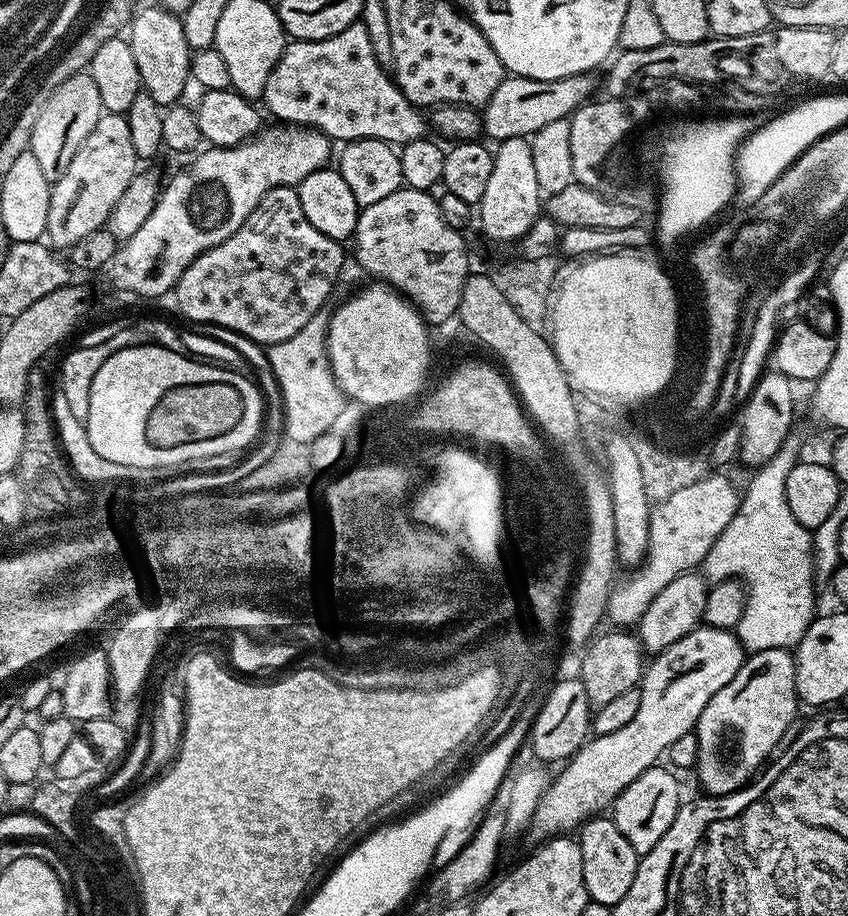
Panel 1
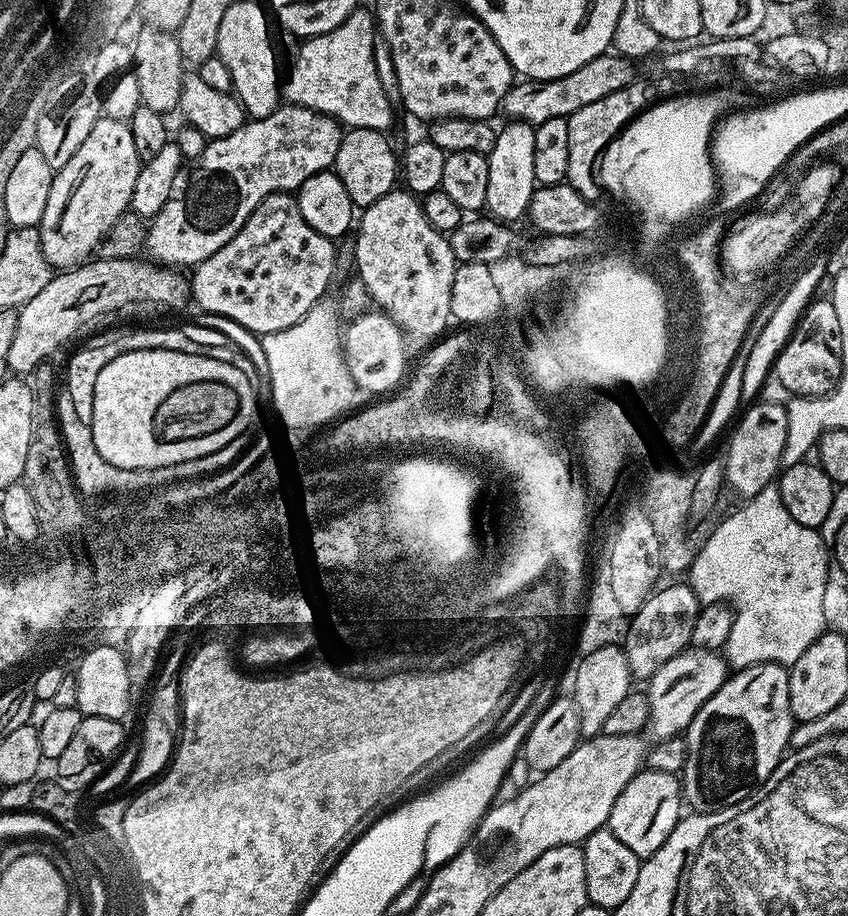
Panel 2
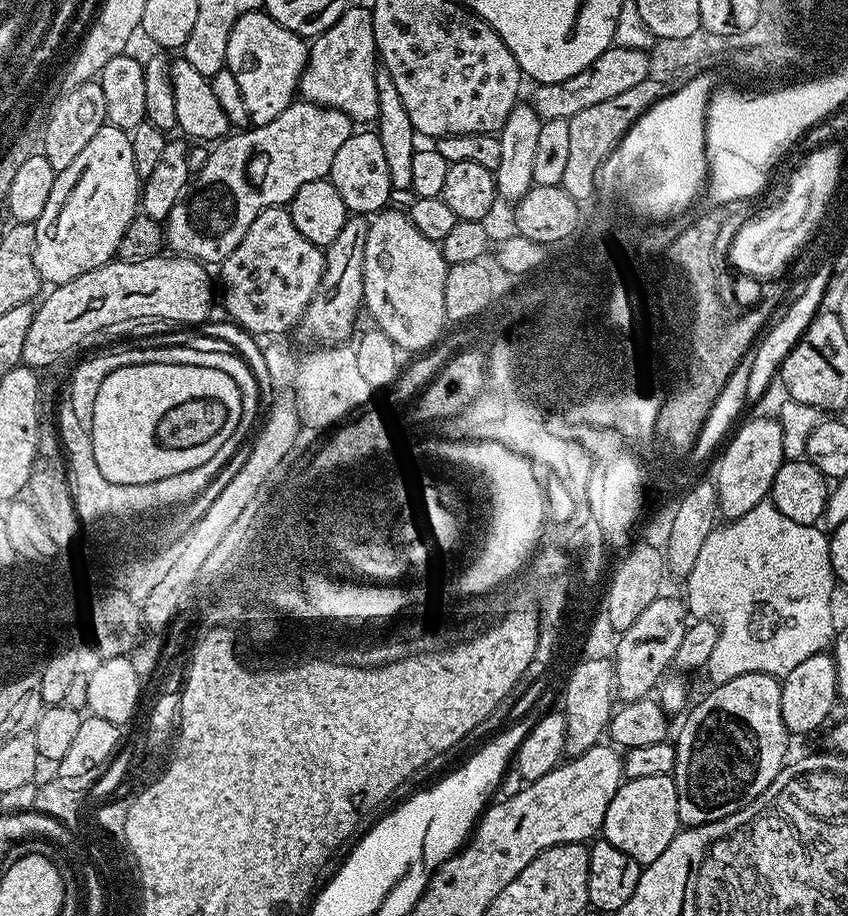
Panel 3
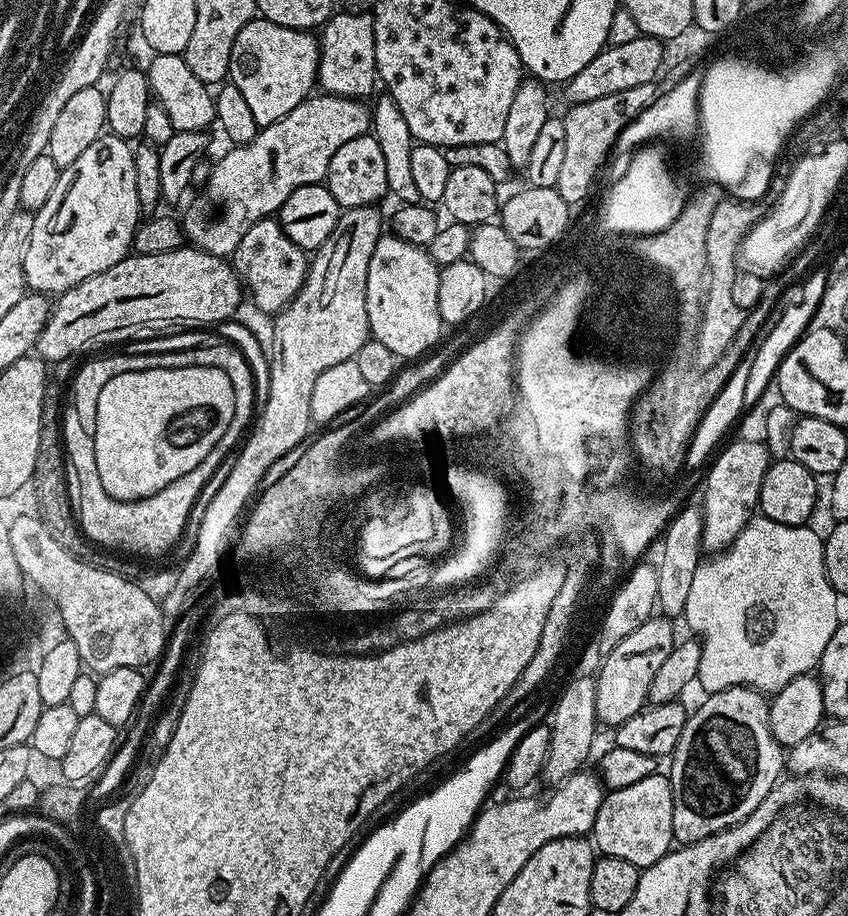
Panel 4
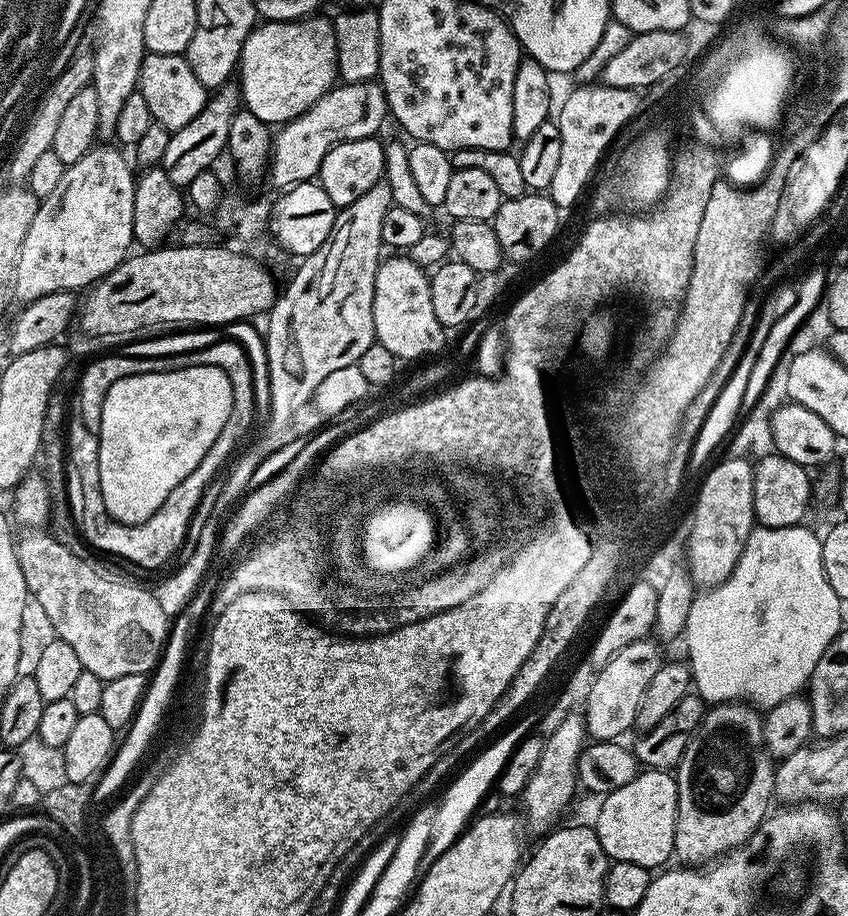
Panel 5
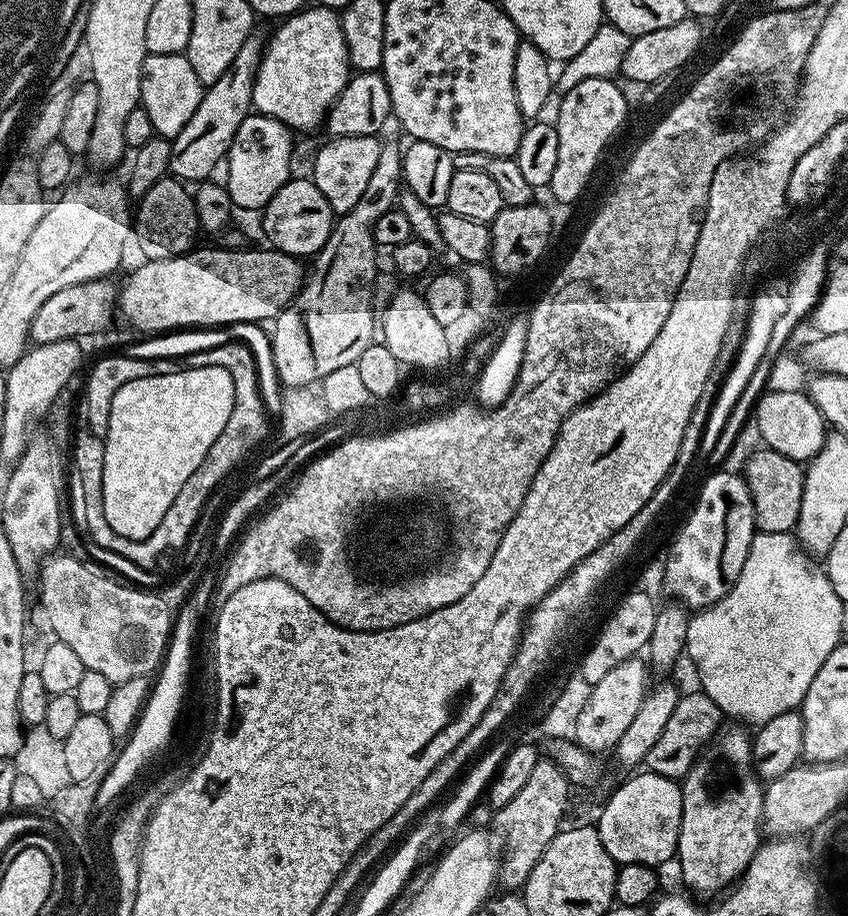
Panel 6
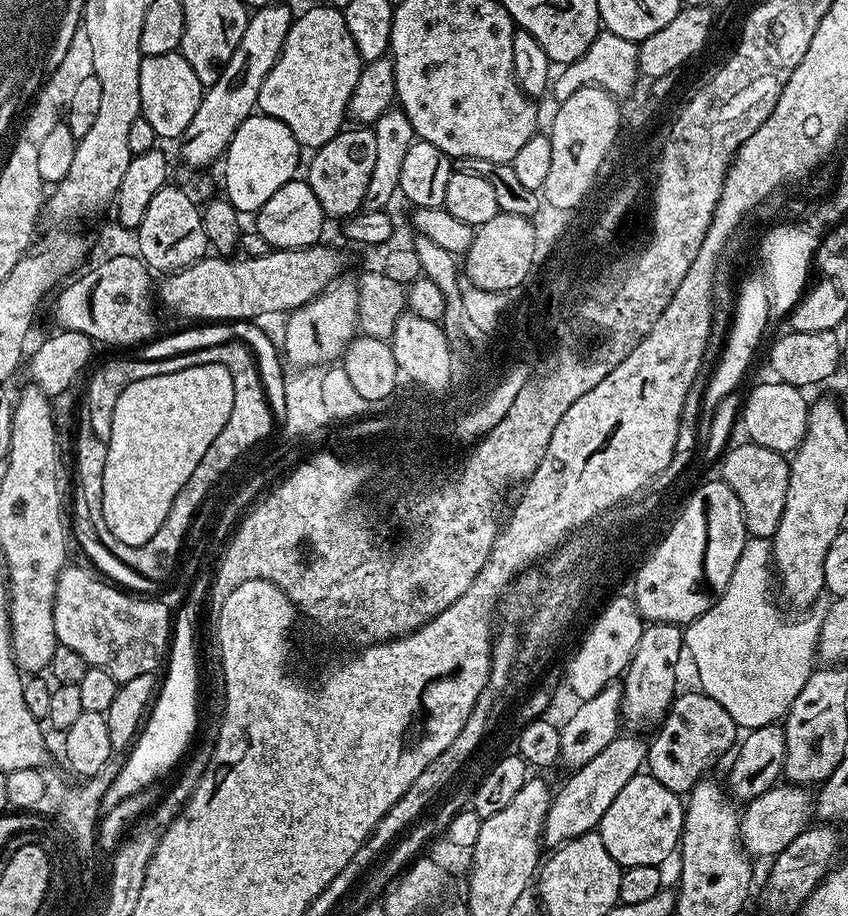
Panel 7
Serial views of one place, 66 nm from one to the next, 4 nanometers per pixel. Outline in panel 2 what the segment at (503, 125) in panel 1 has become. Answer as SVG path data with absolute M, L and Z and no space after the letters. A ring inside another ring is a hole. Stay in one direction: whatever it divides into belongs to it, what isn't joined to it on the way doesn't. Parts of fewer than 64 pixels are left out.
M605 54L586 62L586 66L578 66L574 74L566 74L562 78L513 83L502 105L503 115L508 115L509 121L533 126L550 122L550 118L570 117L582 110L582 106L590 106L590 102L598 102L598 98L606 98L606 94L614 94L614 90L622 90L633 83L632 68L633 61L626 57Z

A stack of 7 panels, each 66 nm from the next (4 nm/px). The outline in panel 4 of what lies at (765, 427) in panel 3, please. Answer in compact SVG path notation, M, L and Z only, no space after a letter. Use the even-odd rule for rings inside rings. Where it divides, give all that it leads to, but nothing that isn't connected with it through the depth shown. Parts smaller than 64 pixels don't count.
M739 438L729 448L721 447L720 457L711 461L702 483L704 490L704 542L703 547L720 550L732 543L734 537L742 534L748 521L752 519L760 502L762 478L766 478L766 470L770 463L767 443L748 442Z

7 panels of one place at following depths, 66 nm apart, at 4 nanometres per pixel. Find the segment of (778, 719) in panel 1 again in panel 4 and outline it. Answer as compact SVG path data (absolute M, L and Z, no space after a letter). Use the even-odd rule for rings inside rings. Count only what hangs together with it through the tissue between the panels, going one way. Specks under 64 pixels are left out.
M734 685L732 688L724 689L721 692L712 695L705 695L705 700L697 706L689 715L686 726L682 730L682 738L678 738L678 746L673 750L670 757L672 763L672 772L670 771L670 779L672 781L672 801L674 802L674 822L672 823L672 835L677 845L693 844L702 838L710 838L714 834L718 834L722 830L734 827L735 824L741 824L750 814L754 814L754 810L758 810L758 806L762 802L762 798L766 798L766 794L770 794L770 790L781 779L782 773L786 768L786 752L781 744L776 741L774 734L770 728L770 714L768 713L769 697L765 693L760 692L756 688L744 687L744 685Z

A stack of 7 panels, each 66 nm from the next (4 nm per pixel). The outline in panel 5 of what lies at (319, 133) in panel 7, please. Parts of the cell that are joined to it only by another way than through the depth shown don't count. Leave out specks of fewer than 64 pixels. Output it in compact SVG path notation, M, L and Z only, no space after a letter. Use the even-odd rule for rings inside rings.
M313 14L303 20L257 23L242 46L238 65L242 104L263 124L283 126L290 123L310 110L310 106L329 92L337 80L336 26L324 14Z

